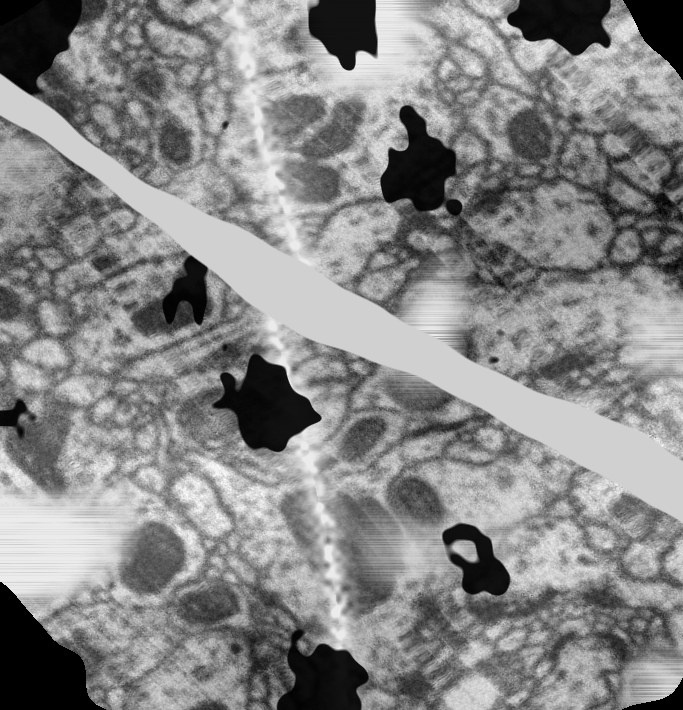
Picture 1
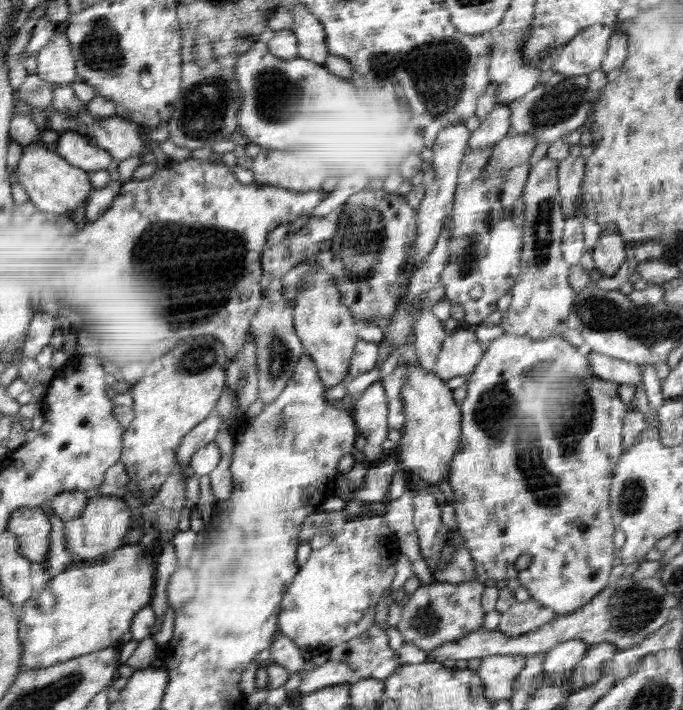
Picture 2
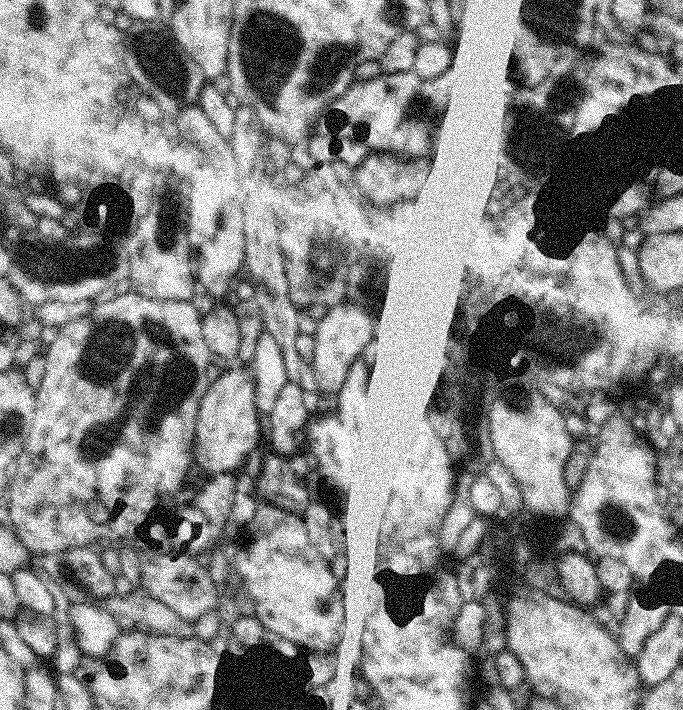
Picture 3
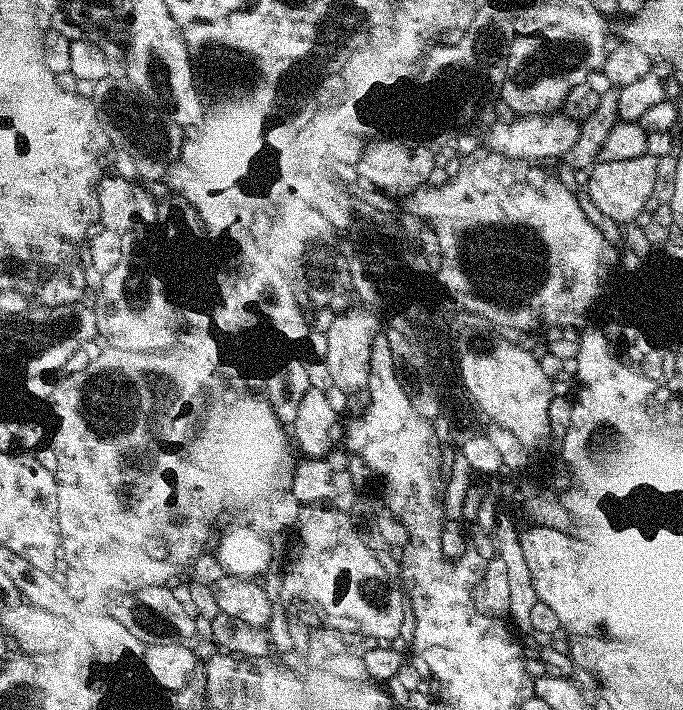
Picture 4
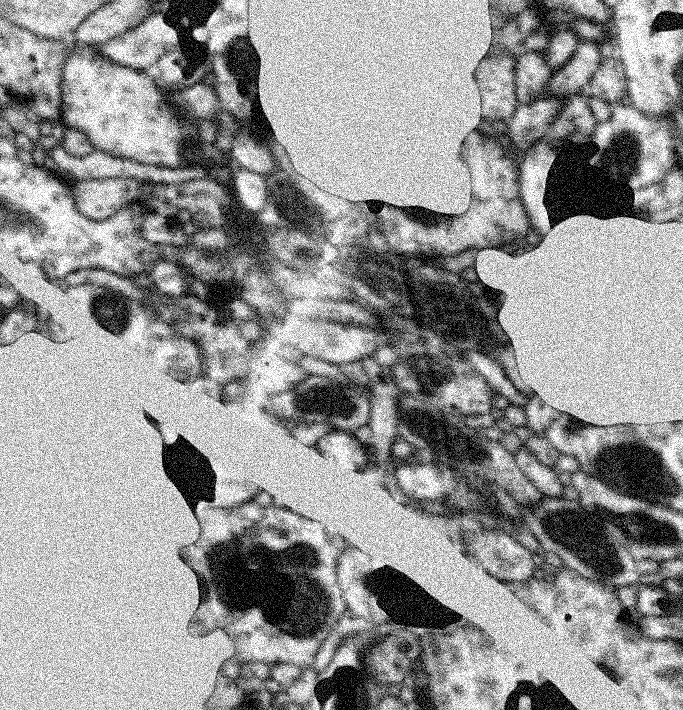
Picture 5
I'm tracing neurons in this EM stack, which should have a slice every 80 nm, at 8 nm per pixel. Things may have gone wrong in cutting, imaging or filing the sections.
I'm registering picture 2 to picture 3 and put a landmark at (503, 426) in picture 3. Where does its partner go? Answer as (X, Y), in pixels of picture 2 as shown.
(207, 389)

